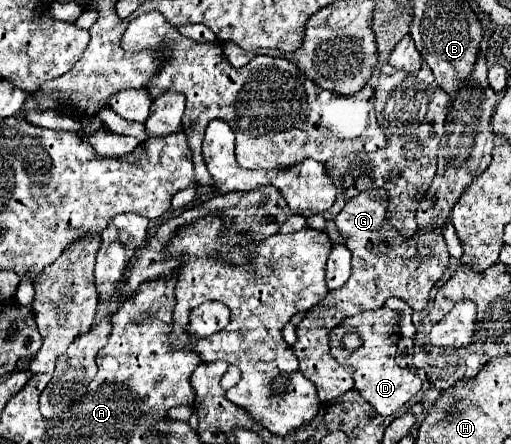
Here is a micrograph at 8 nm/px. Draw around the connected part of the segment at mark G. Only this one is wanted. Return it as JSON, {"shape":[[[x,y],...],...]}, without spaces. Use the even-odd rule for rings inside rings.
{"shape":[[[379,188],[361,192],[339,212],[335,224],[339,232],[347,236],[345,246],[353,254],[351,278],[339,290],[331,290],[297,324],[297,342],[291,346],[291,350],[299,360],[299,370],[317,386],[319,400],[335,400],[353,388],[353,368],[337,364],[337,360],[333,360],[329,354],[329,332],[347,316],[381,308],[391,296],[405,300],[415,312],[427,308],[429,292],[447,268],[449,254],[443,232],[415,232],[415,236],[409,240],[385,224],[385,206],[387,196],[385,190]],[[377,242],[389,244],[389,252],[385,252],[385,256],[377,256],[373,252]]]}

